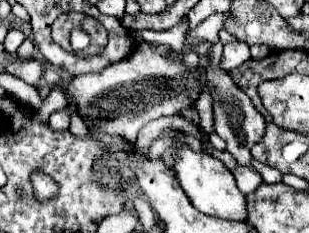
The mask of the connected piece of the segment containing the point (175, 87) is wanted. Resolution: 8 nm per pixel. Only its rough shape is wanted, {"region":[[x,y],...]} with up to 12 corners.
{"region":[[141,43],[131,59],[75,77],[91,131],[135,143],[181,113],[193,79]]}

